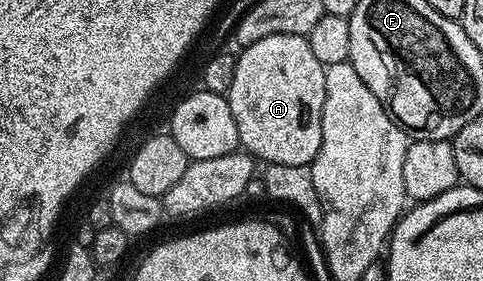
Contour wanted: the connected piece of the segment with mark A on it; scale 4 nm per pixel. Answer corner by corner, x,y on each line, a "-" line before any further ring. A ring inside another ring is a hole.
267,35
267,39
259,39
259,43
246,45
240,52
236,54
235,79
231,79
227,94
231,115
235,115
235,127
239,127
240,148
258,162
263,161
266,166
312,165
315,155
319,155
323,139
326,66
321,65
319,59
315,59
315,51
311,51
308,36

